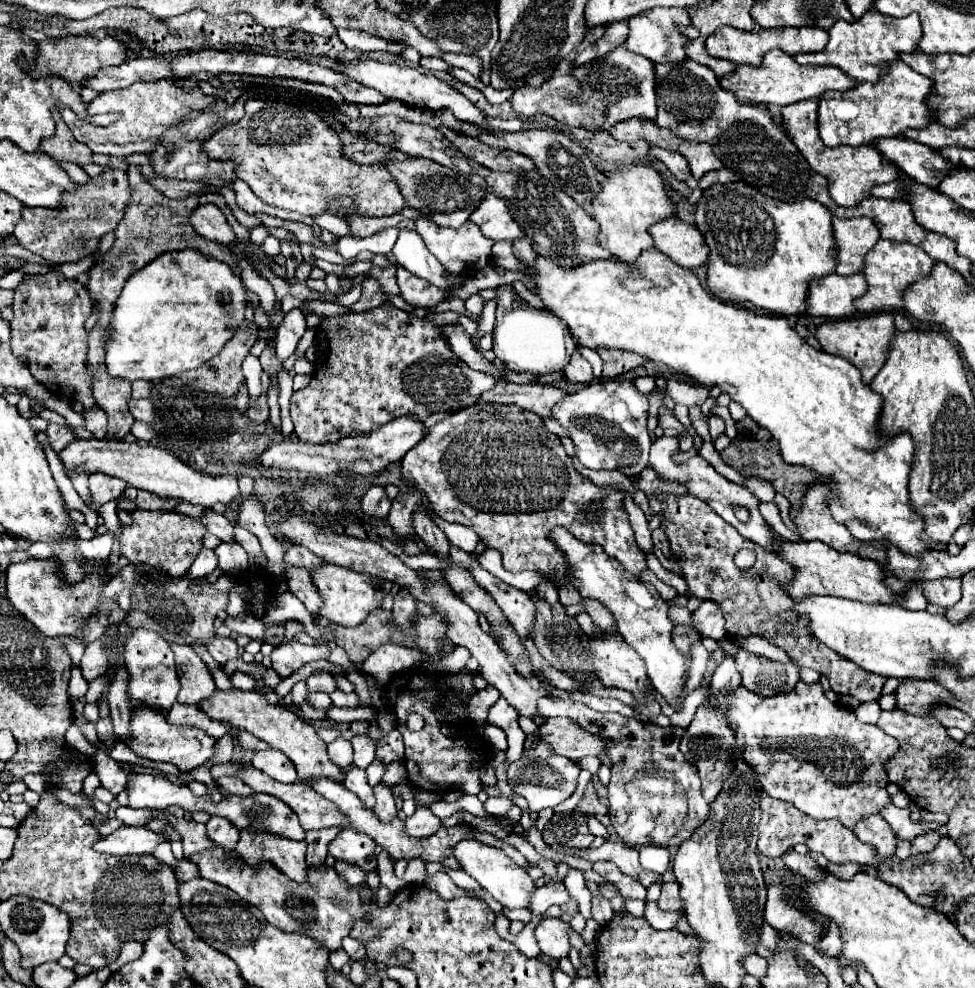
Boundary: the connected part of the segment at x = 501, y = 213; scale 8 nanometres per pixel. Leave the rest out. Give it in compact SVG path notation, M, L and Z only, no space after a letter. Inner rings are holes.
M488 193L486 201L470 215L470 221L492 241L516 241L524 237L524 229L512 219L506 203L492 193Z

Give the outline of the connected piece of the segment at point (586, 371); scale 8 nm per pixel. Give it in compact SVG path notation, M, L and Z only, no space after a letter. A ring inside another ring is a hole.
M574 351L574 357L570 359L570 363L564 369L564 375L572 383L584 383L584 385L588 385L588 383L594 381L592 367L584 361L582 355L578 355L578 351Z

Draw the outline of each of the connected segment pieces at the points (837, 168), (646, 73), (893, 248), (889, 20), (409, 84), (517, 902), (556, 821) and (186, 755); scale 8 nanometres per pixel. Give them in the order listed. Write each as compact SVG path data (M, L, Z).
M806 99L798 101L794 105L786 105L780 109L780 117L784 121L784 129L792 143L798 147L798 151L804 155L804 159L810 163L810 167L816 173L822 173L828 179L828 191L830 197L842 205L842 207L854 207L862 199L870 197L872 187L896 181L898 169L894 165L882 165L880 153L872 145L862 145L858 149L850 147L838 147L838 149L826 149L822 141L818 141L818 99Z
M622 47L622 49L614 49L614 53L608 53L608 57L576 67L574 75L580 79L586 99L594 95L596 91L600 91L602 85L610 87L610 95L606 101L608 113L606 113L606 121L602 129L610 129L616 123L630 119L630 117L656 119L656 75L654 75L654 63L650 59L630 53L628 49Z
M880 239L878 245L874 245L874 249L870 251L870 257L866 257L864 277L868 281L868 291L866 295L862 295L862 299L856 301L858 311L860 313L878 313L882 309L904 311L902 293L918 279L928 277L934 263L936 261L926 251L918 249L916 245L894 245L892 241Z
M868 11L862 15L862 19L856 19L854 23L836 21L828 29L828 43L818 53L800 53L794 55L794 61L800 65L820 65L820 67L836 67L848 77L854 77L856 81L878 81L878 77L884 73L886 63L898 59L898 53L910 53L918 47L918 37L922 37L920 19L918 13L912 13L904 19L880 15L878 11Z
M342 61L340 67L336 67L336 71L356 79L358 83L362 85L368 85L376 91L380 91L382 95L390 97L390 99L400 99L402 103L410 105L410 107L418 107L418 109L430 109L430 111L452 111L454 117L458 121L464 121L464 123L472 123L476 127L482 127L486 129L488 133L492 133L492 127L488 125L484 113L470 101L466 99L460 91L456 91L454 87L450 87L448 83L440 81L438 77L434 75L426 75L426 73L420 73L418 69L414 67L406 67L406 65L388 65L388 63L378 63L378 61L352 61L352 63L346 63Z
M470 839L470 841L460 841L454 847L454 855L460 861L462 869L470 877L474 877L478 881L478 885L484 891L488 891L502 907L506 907L506 909L528 909L530 907L530 897L532 897L536 885L534 885L532 877L522 867L518 867L502 849L488 847L476 839Z
M576 809L576 813L554 813L554 817L546 823L544 829L544 841L550 843L562 843L578 849L586 849L592 845L594 835L588 831L586 825L586 813Z
M134 709L132 719L130 719L130 729L132 729L132 739L126 743L130 745L134 753L146 759L172 763L180 771L192 771L196 767L202 767L214 757L216 741L212 737L208 737L206 733L194 727L172 725L166 721L164 713L154 713L154 709Z

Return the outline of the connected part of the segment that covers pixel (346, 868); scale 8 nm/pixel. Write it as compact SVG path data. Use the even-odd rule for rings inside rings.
M337 860L334 869L340 873L340 877L348 883L348 885L358 885L365 882L366 872L362 867L358 867L356 863L346 863L346 861Z

